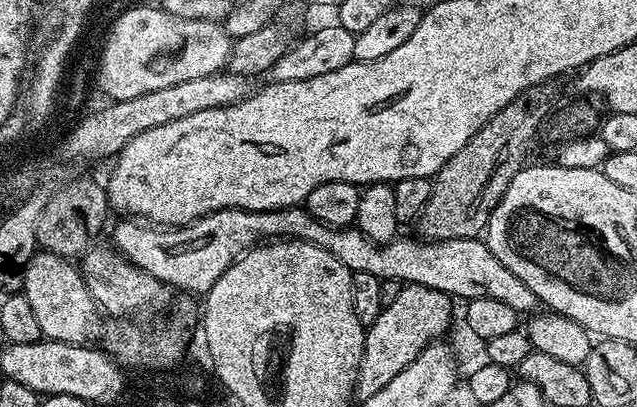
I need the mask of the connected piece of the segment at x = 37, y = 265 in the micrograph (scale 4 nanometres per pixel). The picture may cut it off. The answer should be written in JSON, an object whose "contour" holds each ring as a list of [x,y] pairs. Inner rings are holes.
{"contour":[[[45,250],[35,251],[34,257],[26,263],[26,270],[22,273],[20,292],[32,306],[37,325],[45,339],[89,345],[93,341],[90,339],[99,335],[104,320],[99,306],[95,304],[88,286],[85,285],[81,271],[70,264],[73,263],[65,256],[57,256]]]}

